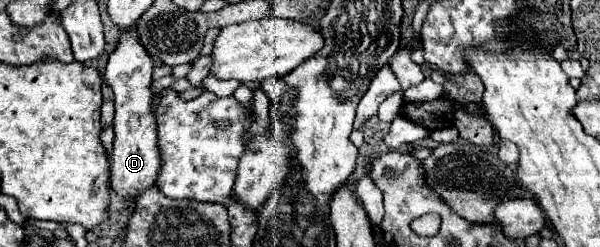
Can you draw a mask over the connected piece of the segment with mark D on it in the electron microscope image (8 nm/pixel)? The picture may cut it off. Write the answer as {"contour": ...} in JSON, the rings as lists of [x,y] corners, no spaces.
{"contour":[[[134,27],[122,33],[122,39],[116,51],[110,53],[108,65],[104,71],[106,83],[114,89],[116,95],[116,117],[114,117],[114,149],[110,155],[110,183],[124,199],[136,199],[144,189],[156,183],[160,173],[160,153],[158,153],[158,131],[156,119],[150,111],[152,103],[152,59],[146,49],[138,41],[138,33]]]}

